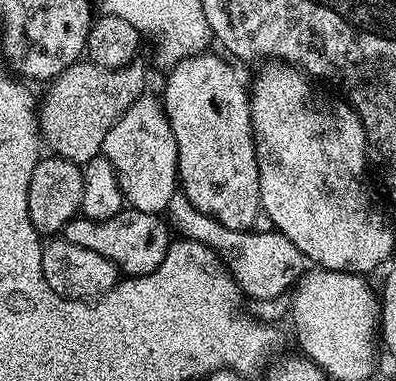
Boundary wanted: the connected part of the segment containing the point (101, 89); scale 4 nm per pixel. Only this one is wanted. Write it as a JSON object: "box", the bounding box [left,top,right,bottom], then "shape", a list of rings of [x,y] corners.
{"box":[37,61,147,165],"shape":[[[90,61],[69,65],[57,78],[50,80],[47,96],[37,107],[42,142],[52,147],[60,159],[80,165],[97,157],[108,142],[117,121],[138,99],[144,98],[147,71],[136,61],[121,69],[105,69]]]}

